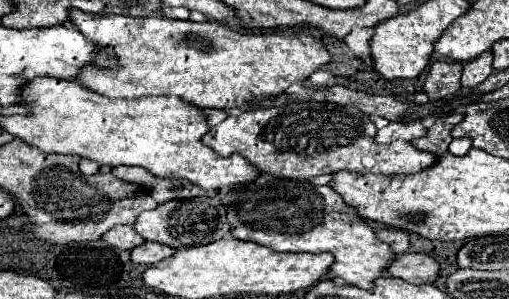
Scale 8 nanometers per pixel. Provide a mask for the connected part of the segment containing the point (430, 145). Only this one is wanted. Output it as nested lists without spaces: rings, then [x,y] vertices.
[[[451,114],[451,116],[443,116],[443,118],[437,118],[435,124],[427,130],[427,134],[423,138],[417,138],[413,140],[411,144],[419,150],[427,150],[427,152],[433,152],[437,156],[441,154],[447,154],[447,146],[451,144],[451,130],[453,126],[457,126],[459,122],[463,120],[463,114]]]

